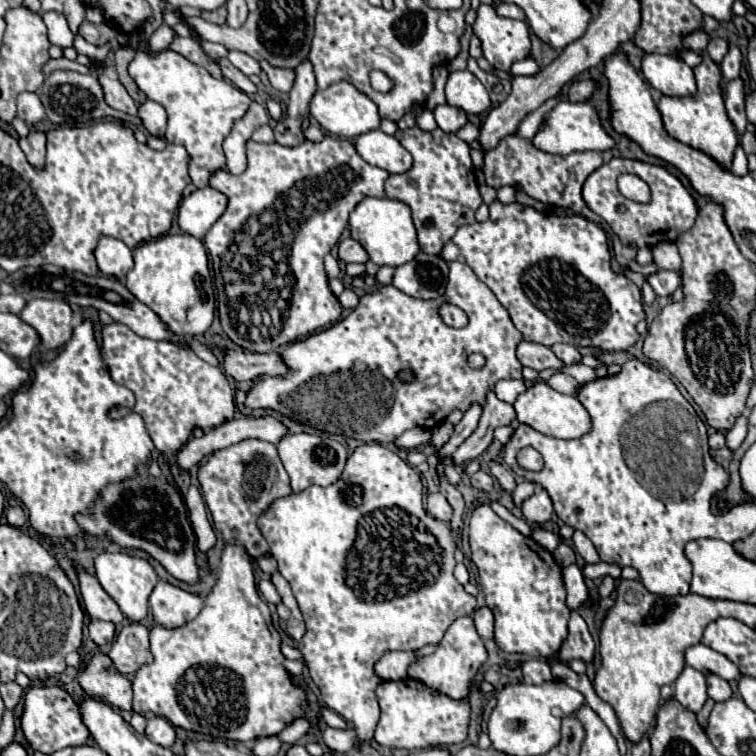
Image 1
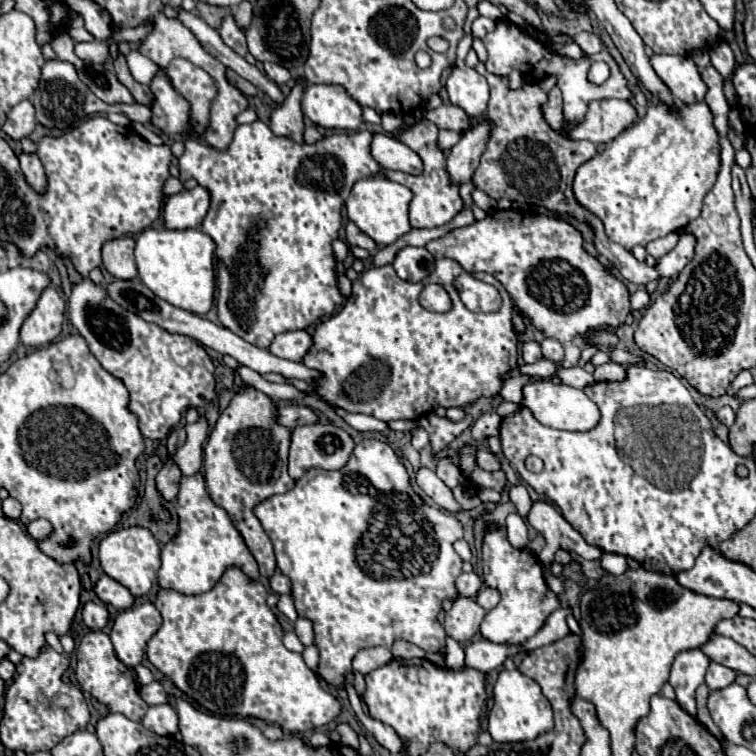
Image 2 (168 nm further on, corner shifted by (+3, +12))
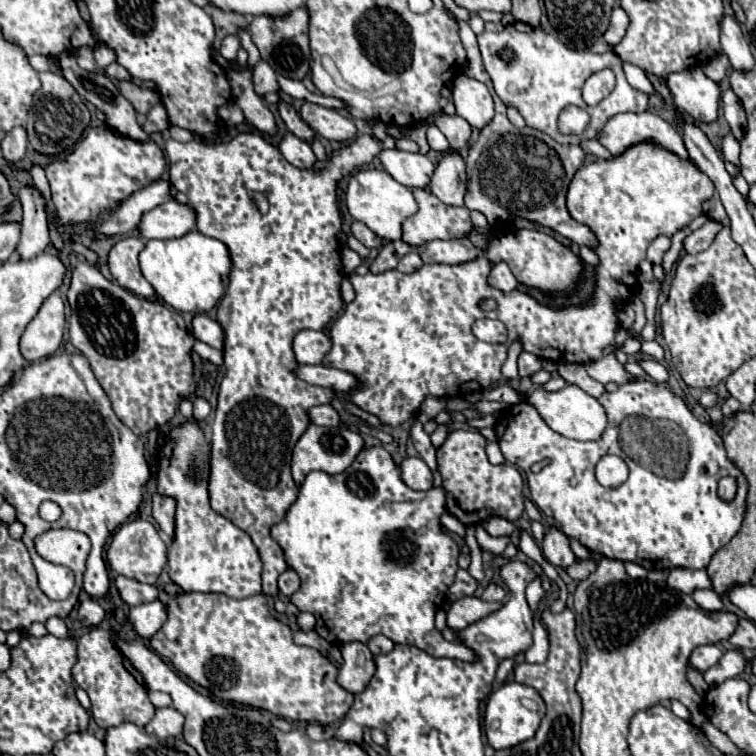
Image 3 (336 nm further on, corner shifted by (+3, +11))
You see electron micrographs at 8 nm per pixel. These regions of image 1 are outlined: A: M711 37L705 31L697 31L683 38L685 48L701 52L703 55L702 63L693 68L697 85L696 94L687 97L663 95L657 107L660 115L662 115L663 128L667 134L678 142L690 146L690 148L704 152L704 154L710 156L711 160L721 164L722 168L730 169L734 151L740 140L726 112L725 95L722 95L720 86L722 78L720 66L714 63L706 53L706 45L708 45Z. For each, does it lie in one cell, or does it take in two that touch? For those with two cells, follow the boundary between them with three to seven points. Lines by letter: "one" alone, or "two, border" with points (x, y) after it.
A: one

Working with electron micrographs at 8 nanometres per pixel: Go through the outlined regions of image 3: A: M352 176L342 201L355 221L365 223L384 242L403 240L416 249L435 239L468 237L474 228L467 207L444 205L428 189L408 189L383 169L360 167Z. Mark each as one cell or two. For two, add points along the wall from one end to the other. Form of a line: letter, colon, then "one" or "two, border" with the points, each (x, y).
A: two, border (413, 190), (412, 195), (417, 203), (417, 209), (402, 223), (401, 239)

